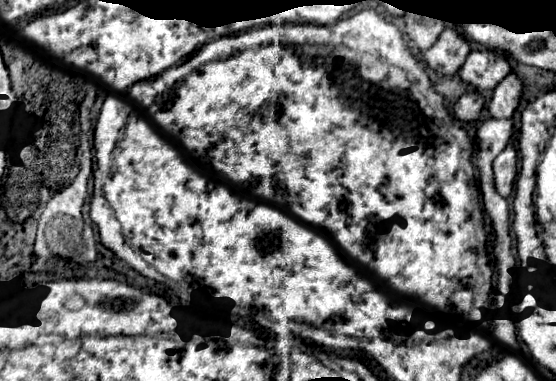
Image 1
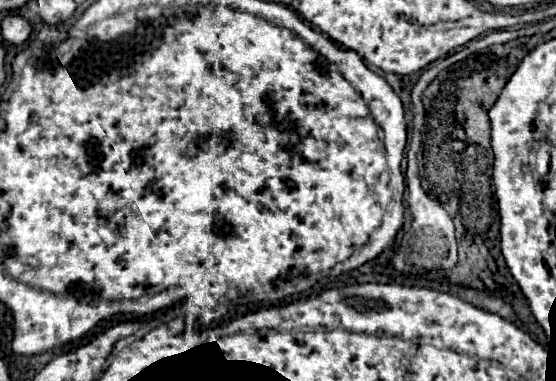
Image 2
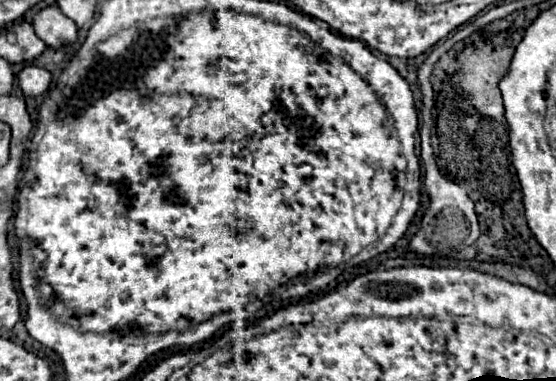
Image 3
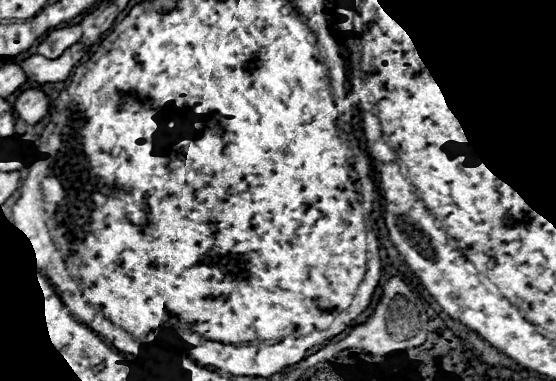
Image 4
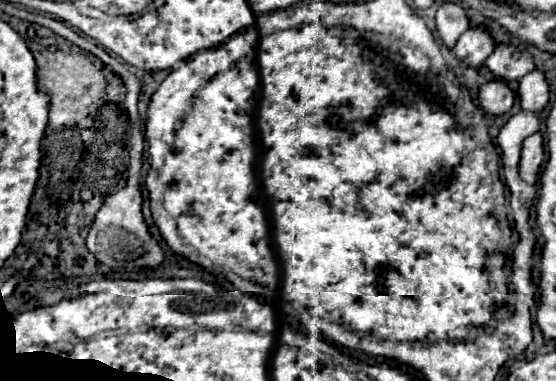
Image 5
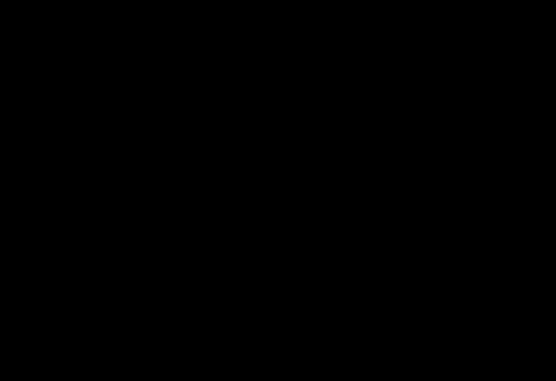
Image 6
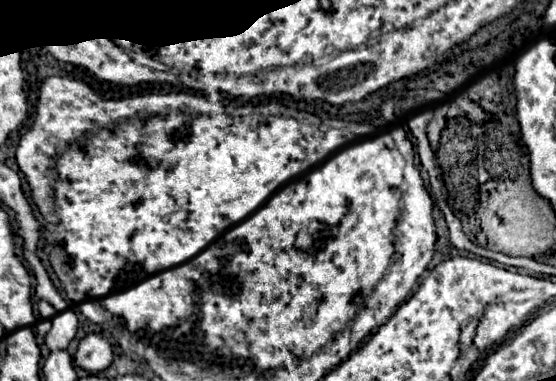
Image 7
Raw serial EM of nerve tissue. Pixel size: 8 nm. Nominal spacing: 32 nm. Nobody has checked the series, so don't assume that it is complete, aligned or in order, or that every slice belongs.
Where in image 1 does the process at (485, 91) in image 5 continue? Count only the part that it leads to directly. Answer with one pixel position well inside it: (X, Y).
(469, 107)

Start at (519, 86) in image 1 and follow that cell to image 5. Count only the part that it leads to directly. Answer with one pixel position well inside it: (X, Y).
(533, 88)

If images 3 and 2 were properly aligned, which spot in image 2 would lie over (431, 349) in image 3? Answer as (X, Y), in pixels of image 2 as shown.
(393, 367)

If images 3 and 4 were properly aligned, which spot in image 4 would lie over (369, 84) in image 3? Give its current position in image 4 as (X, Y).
(240, 346)

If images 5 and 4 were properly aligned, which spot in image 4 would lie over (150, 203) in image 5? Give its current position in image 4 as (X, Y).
(352, 316)

